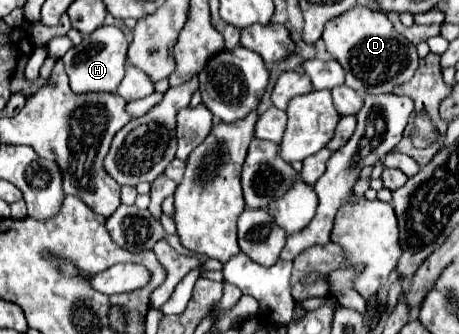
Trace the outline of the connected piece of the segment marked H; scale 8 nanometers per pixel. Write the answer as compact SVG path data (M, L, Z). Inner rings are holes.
M99 26L95 32L83 36L79 46L73 46L61 60L65 64L65 72L69 76L69 86L75 94L89 92L115 92L125 76L127 64L127 40L123 32L115 26Z

